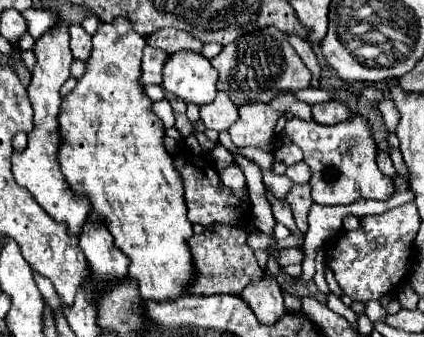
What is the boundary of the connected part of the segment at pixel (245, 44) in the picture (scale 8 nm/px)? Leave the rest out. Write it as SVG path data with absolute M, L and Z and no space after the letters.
M275 27L245 33L237 41L225 45L223 51L215 59L211 59L211 65L219 73L217 89L229 93L235 107L273 101L279 93L295 93L309 87L311 81L311 71L289 45L287 35Z

